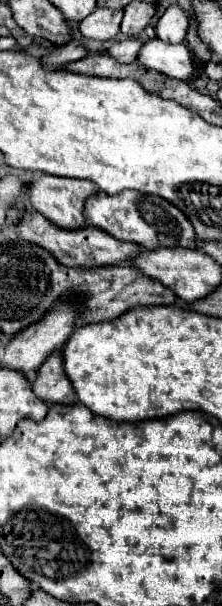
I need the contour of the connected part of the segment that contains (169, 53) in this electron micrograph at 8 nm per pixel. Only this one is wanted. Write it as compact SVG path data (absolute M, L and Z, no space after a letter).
M147 40L137 54L137 62L177 80L191 80L195 76L193 56L183 42L169 44L163 40Z

